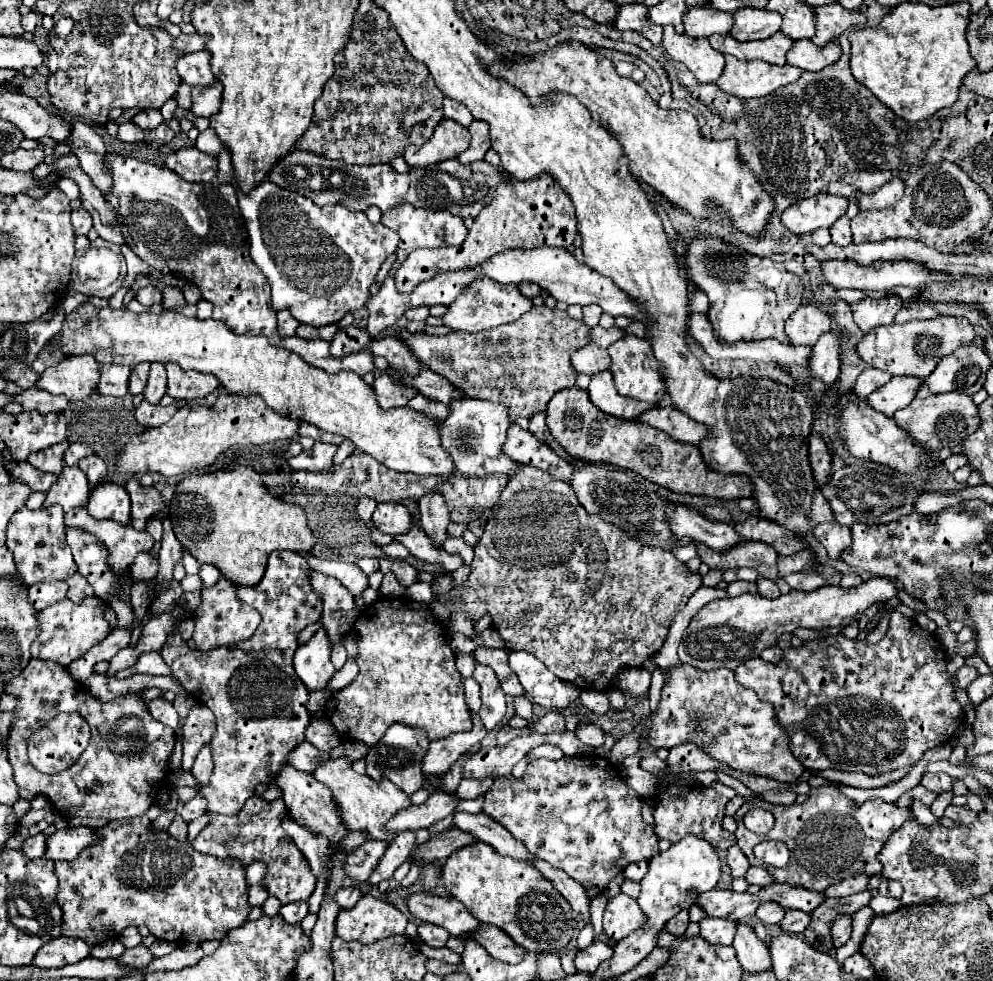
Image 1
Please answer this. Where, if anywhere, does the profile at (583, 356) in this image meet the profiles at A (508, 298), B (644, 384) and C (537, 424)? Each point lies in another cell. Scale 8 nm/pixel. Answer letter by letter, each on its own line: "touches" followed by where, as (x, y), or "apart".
A: apart
B: touches (609, 358)
C: apart

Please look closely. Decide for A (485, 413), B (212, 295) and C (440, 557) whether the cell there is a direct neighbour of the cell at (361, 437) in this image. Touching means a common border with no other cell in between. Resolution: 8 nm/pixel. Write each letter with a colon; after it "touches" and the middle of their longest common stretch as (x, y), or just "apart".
A: touches (447, 449)
B: touches (284, 348)
C: apart

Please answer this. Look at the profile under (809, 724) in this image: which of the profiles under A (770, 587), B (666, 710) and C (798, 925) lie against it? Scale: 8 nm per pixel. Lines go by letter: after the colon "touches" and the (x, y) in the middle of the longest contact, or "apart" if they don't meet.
A: apart
B: touches (775, 716)
C: apart

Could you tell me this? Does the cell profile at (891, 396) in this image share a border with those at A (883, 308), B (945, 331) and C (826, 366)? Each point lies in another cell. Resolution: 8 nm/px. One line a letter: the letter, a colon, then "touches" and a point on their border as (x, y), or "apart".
A: apart
B: touches (909, 375)
C: apart

